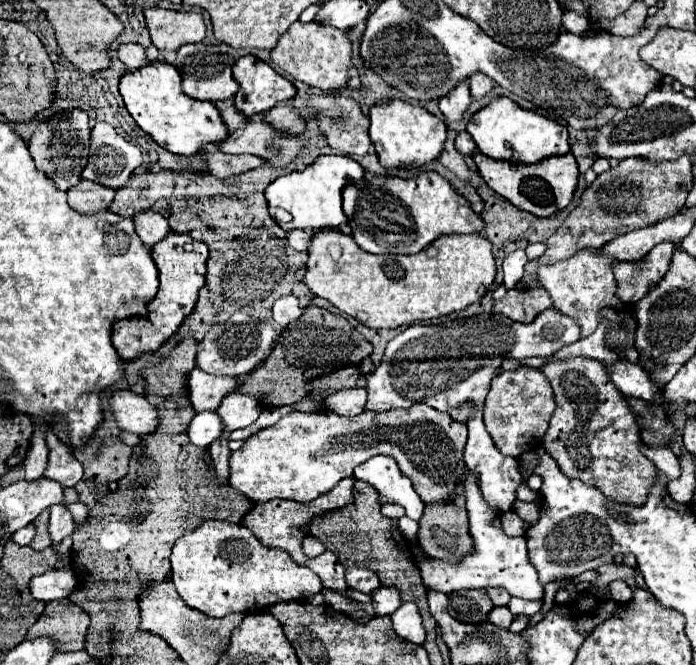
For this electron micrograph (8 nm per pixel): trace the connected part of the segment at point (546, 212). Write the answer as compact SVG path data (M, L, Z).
M475 154L473 160L477 164L479 174L489 184L491 190L495 190L499 196L509 200L519 210L525 210L533 216L549 218L549 216L557 214L559 210L567 208L573 200L573 192L577 188L577 178L579 178L579 168L577 168L573 154L553 156L553 158L547 158L547 160L533 164L533 166L515 164L513 170L511 170L509 162L489 160L487 156L481 156L481 154Z

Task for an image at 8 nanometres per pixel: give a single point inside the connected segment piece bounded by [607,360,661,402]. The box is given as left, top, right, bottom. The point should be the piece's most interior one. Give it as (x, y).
(634, 382)

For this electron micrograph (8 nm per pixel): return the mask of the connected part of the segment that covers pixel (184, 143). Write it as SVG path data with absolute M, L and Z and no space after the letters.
M153 62L135 72L127 72L121 78L119 92L137 126L173 154L195 156L205 152L209 144L217 146L225 140L225 136L229 136L217 106L213 102L201 102L185 96L181 90L181 74L171 64Z

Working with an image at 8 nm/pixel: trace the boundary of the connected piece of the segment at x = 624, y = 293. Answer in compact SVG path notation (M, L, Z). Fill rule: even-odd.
M661 242L641 262L615 262L615 278L617 278L617 284L619 284L617 296L625 304L637 304L649 292L649 286L657 284L665 276L665 272L669 270L673 248L675 248L675 242Z

